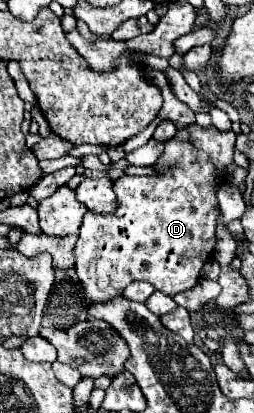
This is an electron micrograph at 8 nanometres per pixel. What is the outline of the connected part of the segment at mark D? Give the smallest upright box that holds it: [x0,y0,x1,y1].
[76,125,234,305]

